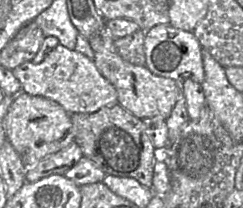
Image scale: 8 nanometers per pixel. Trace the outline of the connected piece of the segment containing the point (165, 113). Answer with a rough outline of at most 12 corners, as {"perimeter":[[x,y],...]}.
{"perimeter":[[106,25],[90,36],[94,64],[118,103],[167,119],[182,90],[116,51]]}

